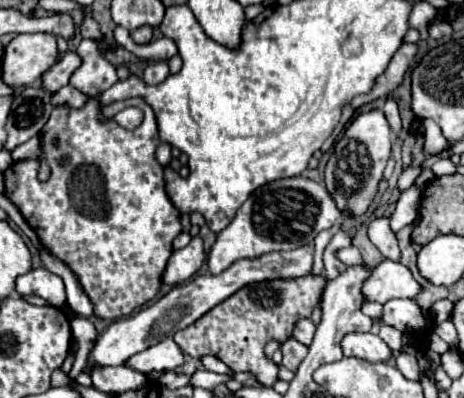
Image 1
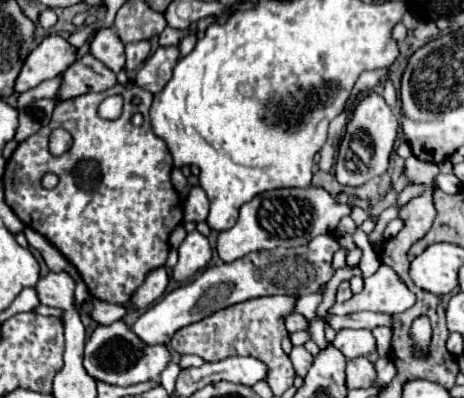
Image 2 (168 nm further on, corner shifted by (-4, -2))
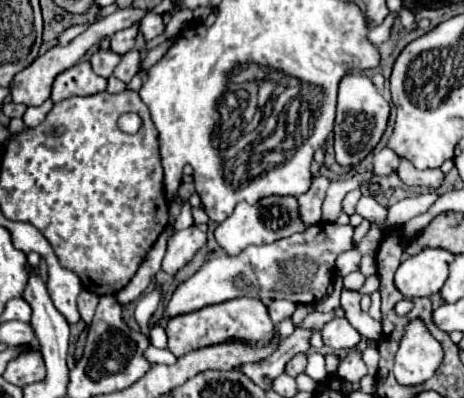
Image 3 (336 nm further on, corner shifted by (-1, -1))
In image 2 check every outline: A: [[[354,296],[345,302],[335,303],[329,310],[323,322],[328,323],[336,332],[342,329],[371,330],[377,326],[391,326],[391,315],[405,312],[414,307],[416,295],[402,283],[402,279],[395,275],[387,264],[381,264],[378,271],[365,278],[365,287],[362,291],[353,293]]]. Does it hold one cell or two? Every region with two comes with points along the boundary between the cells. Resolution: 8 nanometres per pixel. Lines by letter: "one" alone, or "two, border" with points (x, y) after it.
A: two, border (328, 314), (344, 315), (358, 310), (371, 310), (390, 315)

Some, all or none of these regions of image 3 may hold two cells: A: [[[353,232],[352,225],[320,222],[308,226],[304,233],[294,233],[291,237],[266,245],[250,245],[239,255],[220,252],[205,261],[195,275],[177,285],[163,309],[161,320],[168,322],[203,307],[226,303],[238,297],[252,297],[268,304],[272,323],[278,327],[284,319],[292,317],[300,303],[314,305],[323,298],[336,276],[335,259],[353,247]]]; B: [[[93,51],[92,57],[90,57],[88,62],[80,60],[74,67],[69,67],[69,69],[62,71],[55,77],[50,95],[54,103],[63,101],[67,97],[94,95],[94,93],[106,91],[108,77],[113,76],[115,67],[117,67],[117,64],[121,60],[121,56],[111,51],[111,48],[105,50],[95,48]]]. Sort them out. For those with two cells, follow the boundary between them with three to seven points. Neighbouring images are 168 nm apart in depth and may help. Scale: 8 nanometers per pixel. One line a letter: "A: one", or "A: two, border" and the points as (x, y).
A: two, border (267, 303), (275, 298), (286, 298), (297, 304)
B: two, border (87, 62), (97, 74), (107, 79)

